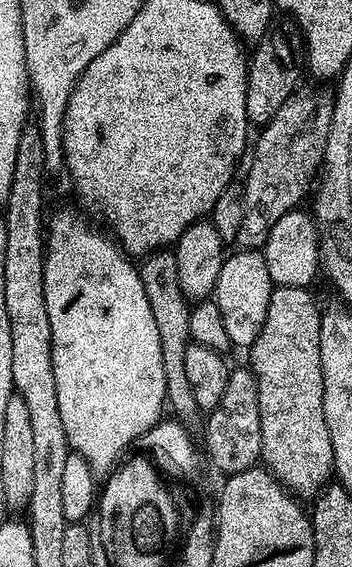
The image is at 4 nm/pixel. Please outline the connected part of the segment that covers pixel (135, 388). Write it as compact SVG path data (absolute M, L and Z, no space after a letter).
M60 207L53 215L51 212L47 216L46 250L44 253L44 296L46 297L46 313L50 313L54 389L58 389L58 413L62 416L62 429L66 429L69 448L75 454L86 457L93 475L104 477L117 466L118 460L121 458L119 455L135 439L137 442L160 421L166 411L168 394L166 393L166 373L162 369L162 345L158 345L158 328L156 328L154 322L154 313L150 313L150 301L146 301L146 289L142 289L142 281L140 280L137 264L129 258L124 248L120 246L115 238L109 237L103 230L100 230L101 232L95 231L83 219L85 216L83 214L80 215L75 215L68 207Z

